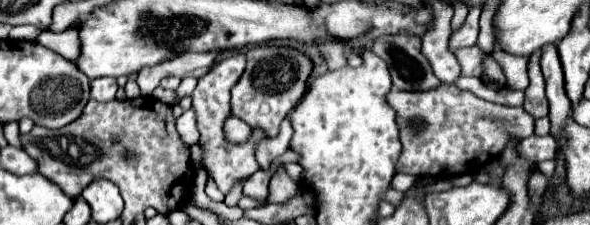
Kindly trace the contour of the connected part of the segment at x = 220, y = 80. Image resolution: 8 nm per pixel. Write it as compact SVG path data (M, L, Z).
M232 51L232 55L224 57L218 65L212 67L210 73L206 73L204 77L198 79L198 85L192 93L192 107L196 111L198 129L200 129L200 143L204 143L202 165L212 173L212 177L214 177L214 181L222 193L228 193L234 181L244 181L246 177L250 177L252 173L256 173L260 169L256 163L256 157L254 157L254 145L258 139L264 139L262 131L254 129L252 137L242 145L226 143L224 131L222 131L222 123L230 115L230 87L240 79L244 65L246 65L244 53Z

